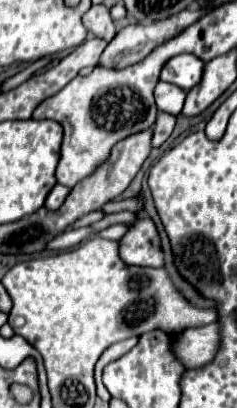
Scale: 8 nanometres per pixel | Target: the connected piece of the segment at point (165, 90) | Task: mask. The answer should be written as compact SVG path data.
M159 82L155 86L155 102L159 106L159 112L169 112L169 114L177 116L185 104L185 90L181 90L175 84Z

